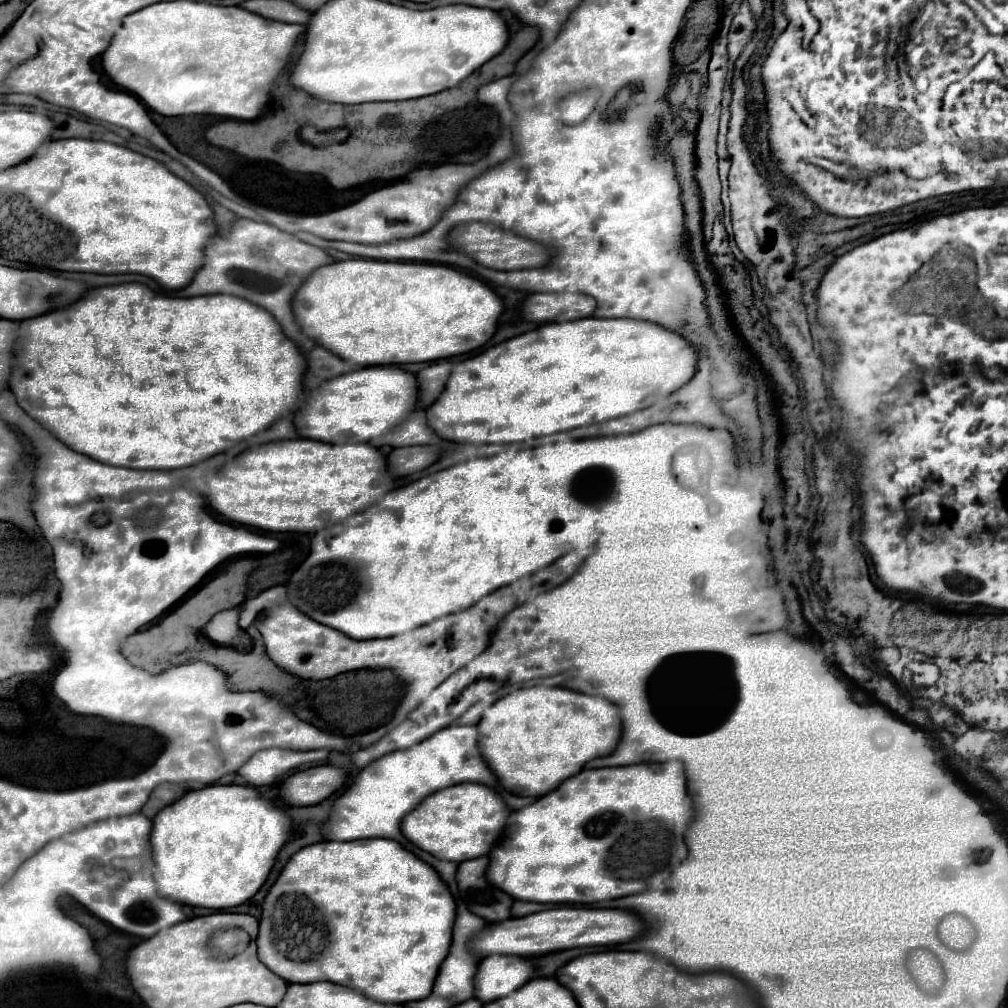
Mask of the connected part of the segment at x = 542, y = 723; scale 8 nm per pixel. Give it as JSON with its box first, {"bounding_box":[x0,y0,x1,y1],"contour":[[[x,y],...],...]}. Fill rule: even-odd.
{"bounding_box":[477,686,621,796],"contour":[[[559,686],[521,688],[497,700],[477,724],[479,746],[489,768],[507,790],[541,796],[595,758],[609,756],[621,740],[619,706],[593,694]]]}

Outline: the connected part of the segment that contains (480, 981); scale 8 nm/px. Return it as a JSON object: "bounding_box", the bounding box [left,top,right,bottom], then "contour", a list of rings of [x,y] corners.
{"bounding_box":[475,954,535,1004],"contour":[[[491,954],[479,962],[475,974],[475,996],[487,1004],[521,988],[535,976],[533,958]]]}

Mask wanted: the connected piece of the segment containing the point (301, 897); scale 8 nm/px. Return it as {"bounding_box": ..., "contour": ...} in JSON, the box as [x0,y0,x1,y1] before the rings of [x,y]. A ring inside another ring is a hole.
{"bounding_box":[257,838,455,1004],"contour":[[[371,838],[371,840],[353,840],[353,842],[319,842],[301,848],[291,856],[283,872],[279,874],[277,882],[271,886],[271,892],[267,894],[263,902],[263,916],[259,922],[259,936],[257,936],[257,950],[261,962],[269,966],[277,976],[285,978],[285,982],[335,982],[343,986],[353,986],[355,990],[361,990],[367,998],[373,998],[377,1002],[393,1002],[393,1004],[405,1004],[413,1000],[423,1000],[431,994],[433,982],[437,978],[437,970],[441,962],[445,960],[451,938],[453,938],[453,922],[455,922],[455,900],[447,888],[447,884],[441,880],[435,868],[431,868],[427,862],[419,860],[413,852],[405,850],[399,842],[387,840],[387,838]]]}

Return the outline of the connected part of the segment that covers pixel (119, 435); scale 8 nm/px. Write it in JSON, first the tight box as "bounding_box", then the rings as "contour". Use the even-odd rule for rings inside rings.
{"bounding_box":[11,282,307,470],"contour":[[[131,282],[117,286],[101,286],[93,288],[85,294],[85,298],[77,300],[73,306],[65,310],[55,310],[53,314],[43,314],[41,318],[29,318],[19,322],[19,340],[15,350],[15,368],[11,374],[11,392],[17,398],[17,404],[37,422],[41,422],[51,434],[55,434],[63,444],[71,446],[71,450],[85,454],[97,462],[135,468],[135,470],[177,470],[195,466],[219,452],[225,452],[241,440],[247,440],[269,426],[273,426],[287,412],[293,412],[295,404],[303,394],[303,378],[307,372],[307,360],[299,346],[287,338],[279,326],[279,322],[261,306],[231,294],[209,294],[195,298],[175,298],[153,292],[149,286]],[[285,346],[295,346],[293,354],[285,354]]]}

